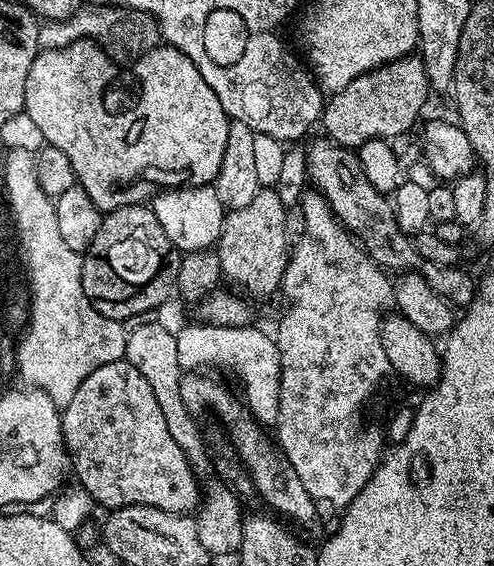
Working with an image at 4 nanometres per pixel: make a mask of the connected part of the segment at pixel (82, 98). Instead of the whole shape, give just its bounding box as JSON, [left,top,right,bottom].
[23,39,229,213]

